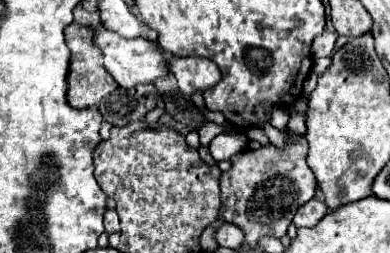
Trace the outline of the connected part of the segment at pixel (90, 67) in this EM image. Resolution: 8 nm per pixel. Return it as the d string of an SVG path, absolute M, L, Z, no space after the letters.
M70 24L64 30L64 38L66 38L66 46L72 52L70 74L68 74L68 102L74 108L96 106L106 94L114 92L118 88L118 84L114 82L114 78L102 66L102 52L98 50L98 46L94 46L94 30L88 28L88 26Z

